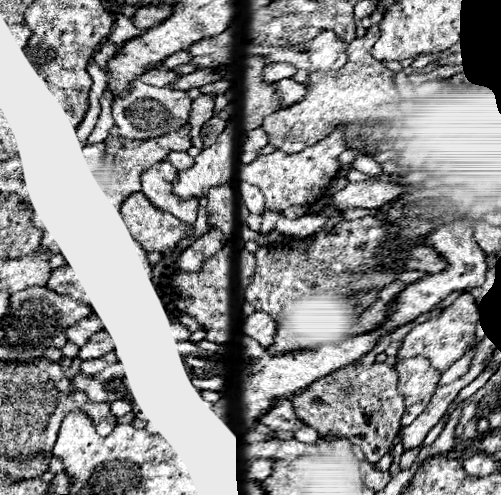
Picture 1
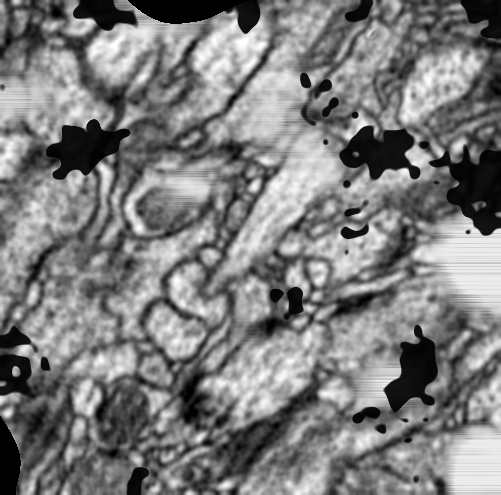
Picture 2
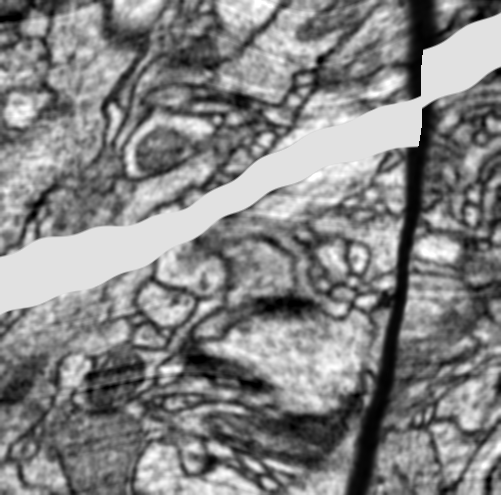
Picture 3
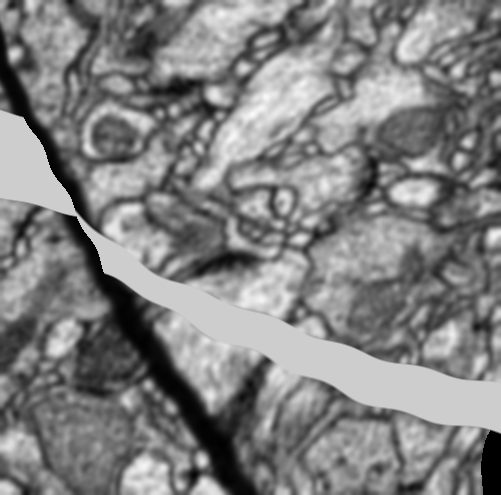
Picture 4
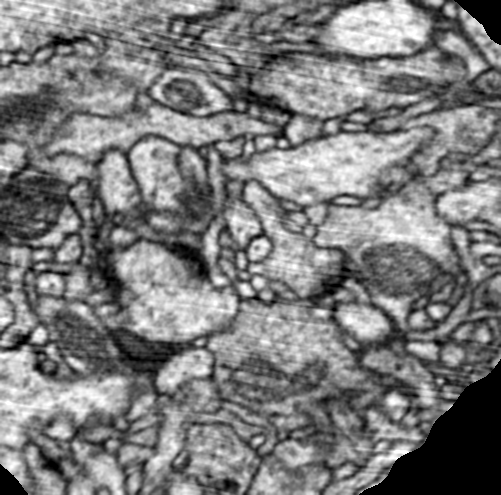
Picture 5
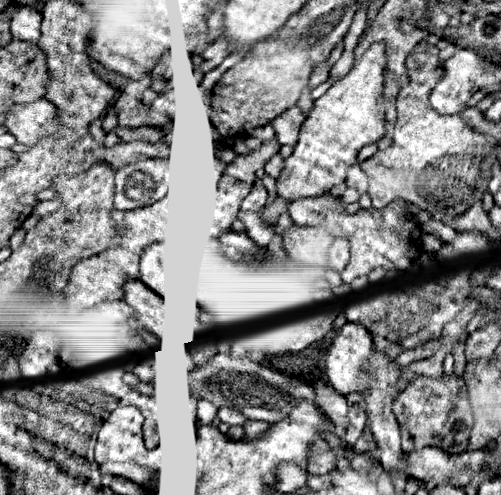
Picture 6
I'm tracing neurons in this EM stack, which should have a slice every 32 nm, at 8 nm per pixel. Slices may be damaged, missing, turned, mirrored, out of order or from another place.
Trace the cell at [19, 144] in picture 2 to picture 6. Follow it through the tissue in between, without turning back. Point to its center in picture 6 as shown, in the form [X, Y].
[42, 120]

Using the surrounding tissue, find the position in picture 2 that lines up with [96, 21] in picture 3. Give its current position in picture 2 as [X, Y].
[71, 68]

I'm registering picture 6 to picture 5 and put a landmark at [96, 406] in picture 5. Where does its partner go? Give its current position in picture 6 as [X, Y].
[305, 440]

